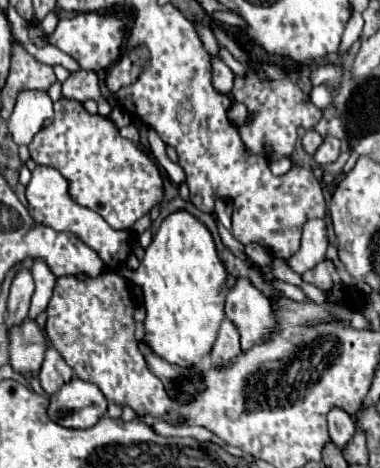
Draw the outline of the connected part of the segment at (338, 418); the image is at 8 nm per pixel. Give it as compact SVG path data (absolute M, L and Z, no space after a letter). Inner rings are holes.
M332 410L328 414L328 430L330 430L332 442L340 450L344 450L344 446L350 444L352 436L356 432L356 424L352 422L352 418L344 410Z

